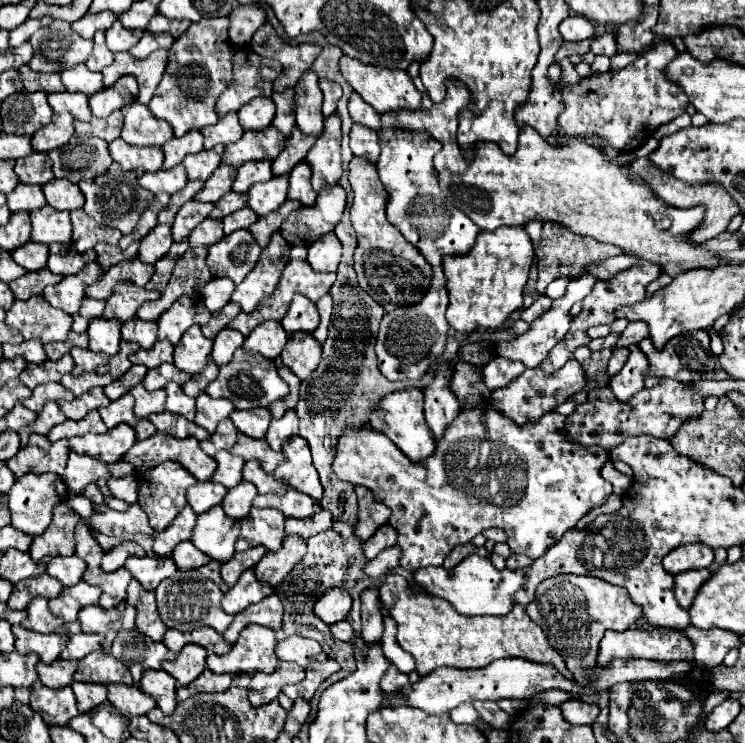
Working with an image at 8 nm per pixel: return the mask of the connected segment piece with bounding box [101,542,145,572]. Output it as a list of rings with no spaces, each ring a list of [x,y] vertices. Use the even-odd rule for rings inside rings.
[[[123,542],[123,544],[119,544],[119,546],[115,546],[115,548],[111,548],[111,550],[105,552],[101,568],[105,572],[115,572],[117,568],[121,568],[125,564],[125,560],[129,556],[143,556],[143,554],[145,554],[145,550],[139,544],[135,544],[135,542]]]

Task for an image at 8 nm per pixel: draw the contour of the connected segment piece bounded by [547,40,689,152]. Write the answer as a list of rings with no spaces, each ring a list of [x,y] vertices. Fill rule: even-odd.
[[[661,42],[657,44],[653,50],[649,50],[647,54],[639,56],[633,64],[629,64],[627,68],[623,70],[609,70],[609,72],[603,72],[603,74],[593,74],[589,78],[583,78],[581,82],[577,84],[565,84],[561,80],[561,64],[551,64],[549,68],[549,78],[551,78],[551,84],[555,84],[555,88],[559,88],[559,92],[563,92],[563,104],[565,104],[565,110],[559,114],[559,120],[557,120],[557,128],[563,130],[569,138],[583,138],[585,134],[599,134],[603,136],[617,152],[631,152],[635,148],[639,148],[639,144],[643,144],[643,140],[651,138],[653,132],[661,126],[661,124],[667,124],[669,120],[681,116],[685,112],[685,108],[689,106],[689,100],[685,96],[683,90],[679,90],[673,82],[669,82],[665,76],[663,76],[663,70],[665,66],[671,62],[671,58],[675,58],[677,50],[671,46],[671,42]]]

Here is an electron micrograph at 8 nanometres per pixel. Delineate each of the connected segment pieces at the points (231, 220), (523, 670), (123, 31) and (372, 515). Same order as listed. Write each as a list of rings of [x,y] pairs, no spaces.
[[[241,208],[239,212],[233,212],[231,216],[223,218],[223,232],[231,234],[241,228],[249,228],[257,220],[257,214],[251,212],[251,208]]]
[[[505,658],[495,660],[487,668],[481,670],[459,670],[459,668],[437,668],[429,676],[423,676],[417,684],[411,684],[403,690],[403,696],[409,706],[419,708],[427,714],[447,714],[455,706],[463,702],[475,702],[475,700],[531,700],[535,694],[547,692],[547,690],[567,690],[571,694],[579,694],[579,684],[571,682],[573,688],[565,688],[565,680],[559,670],[555,670],[551,664],[537,664],[523,658]]]
[[[115,20],[115,24],[105,32],[105,36],[107,36],[107,48],[111,52],[121,52],[131,50],[133,44],[137,44],[137,40],[143,36],[143,32],[125,28],[123,24],[119,24],[119,20]]]
[[[355,486],[355,492],[359,498],[359,522],[355,526],[355,534],[365,542],[377,532],[379,526],[389,520],[391,510],[385,504],[379,504],[379,500],[375,500],[375,496],[367,492],[367,488]]]

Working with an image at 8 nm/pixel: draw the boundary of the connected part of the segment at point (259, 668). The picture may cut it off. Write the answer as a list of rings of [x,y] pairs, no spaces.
[[[247,626],[239,634],[237,644],[231,648],[231,652],[223,656],[209,654],[207,656],[207,668],[215,674],[255,674],[265,672],[271,674],[279,660],[275,656],[277,638],[275,632],[263,626]]]

